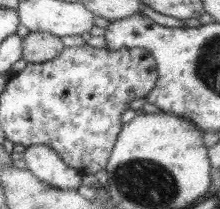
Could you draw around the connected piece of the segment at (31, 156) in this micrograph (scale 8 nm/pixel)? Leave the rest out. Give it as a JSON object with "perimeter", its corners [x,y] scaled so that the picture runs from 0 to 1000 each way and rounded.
{"perimeter":[[[132,699],[114,708],[105,742],[123,809],[177,866],[268,909],[350,909],[368,885],[373,833],[314,799],[241,703]]]}

